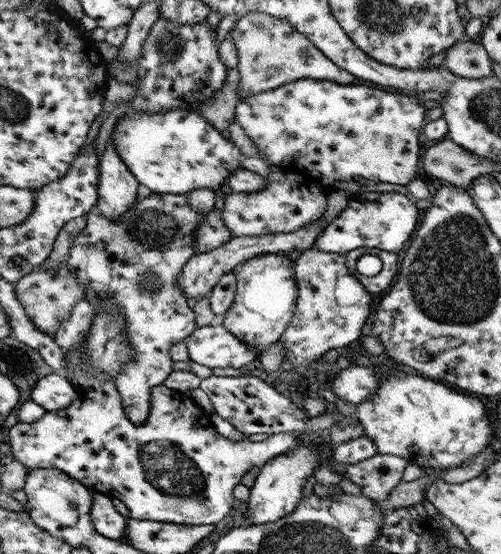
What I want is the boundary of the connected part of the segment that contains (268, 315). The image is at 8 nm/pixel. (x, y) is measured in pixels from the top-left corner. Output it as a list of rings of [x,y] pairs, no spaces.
[[[269,253],[236,265],[232,272],[236,274],[233,302],[218,322],[243,344],[264,351],[279,340],[292,318],[297,292],[294,262],[284,253]]]

